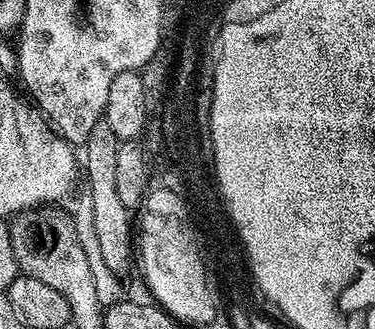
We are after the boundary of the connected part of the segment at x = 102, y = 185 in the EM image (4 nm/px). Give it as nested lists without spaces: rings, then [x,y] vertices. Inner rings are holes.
[[[103,119],[85,140],[83,152],[83,177],[89,180],[89,213],[93,216],[93,237],[97,240],[100,264],[106,265],[112,273],[124,275],[129,269],[129,260],[135,257],[135,225],[129,222],[131,211],[123,207],[119,191],[115,188],[115,155],[119,140]]]

